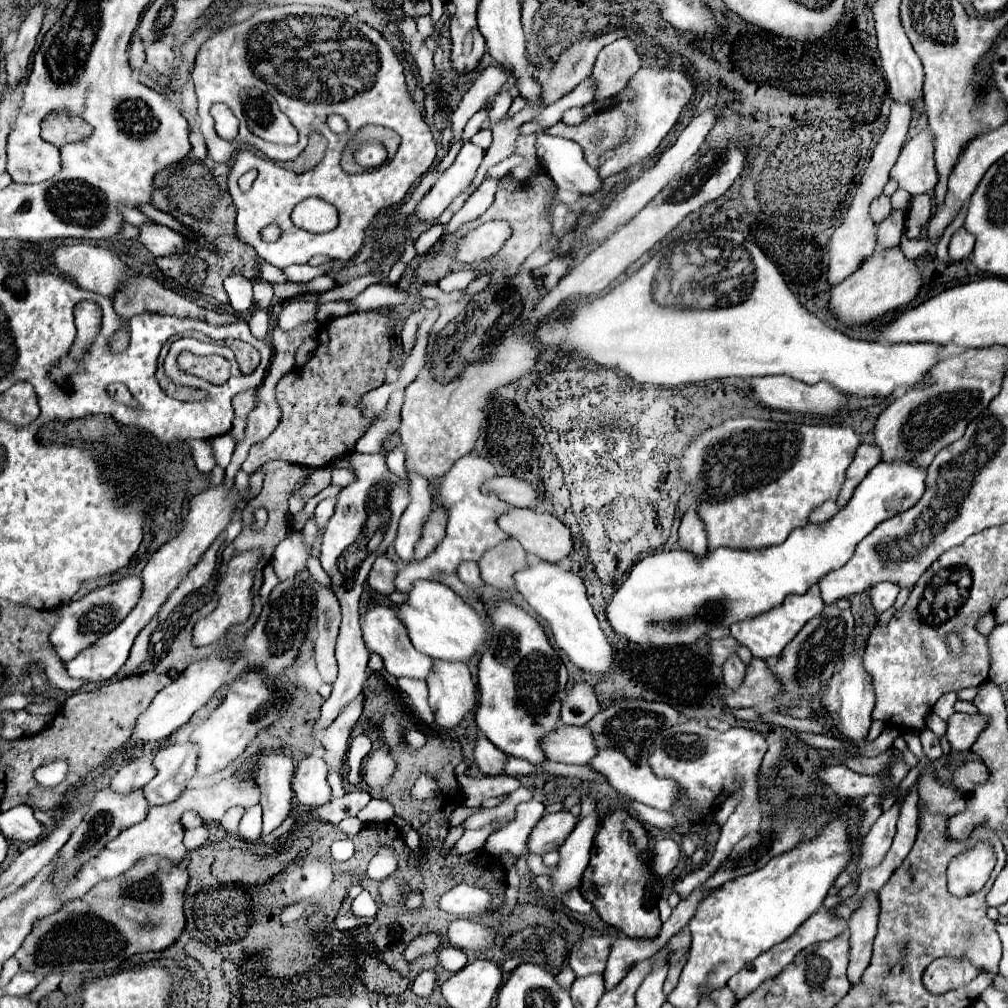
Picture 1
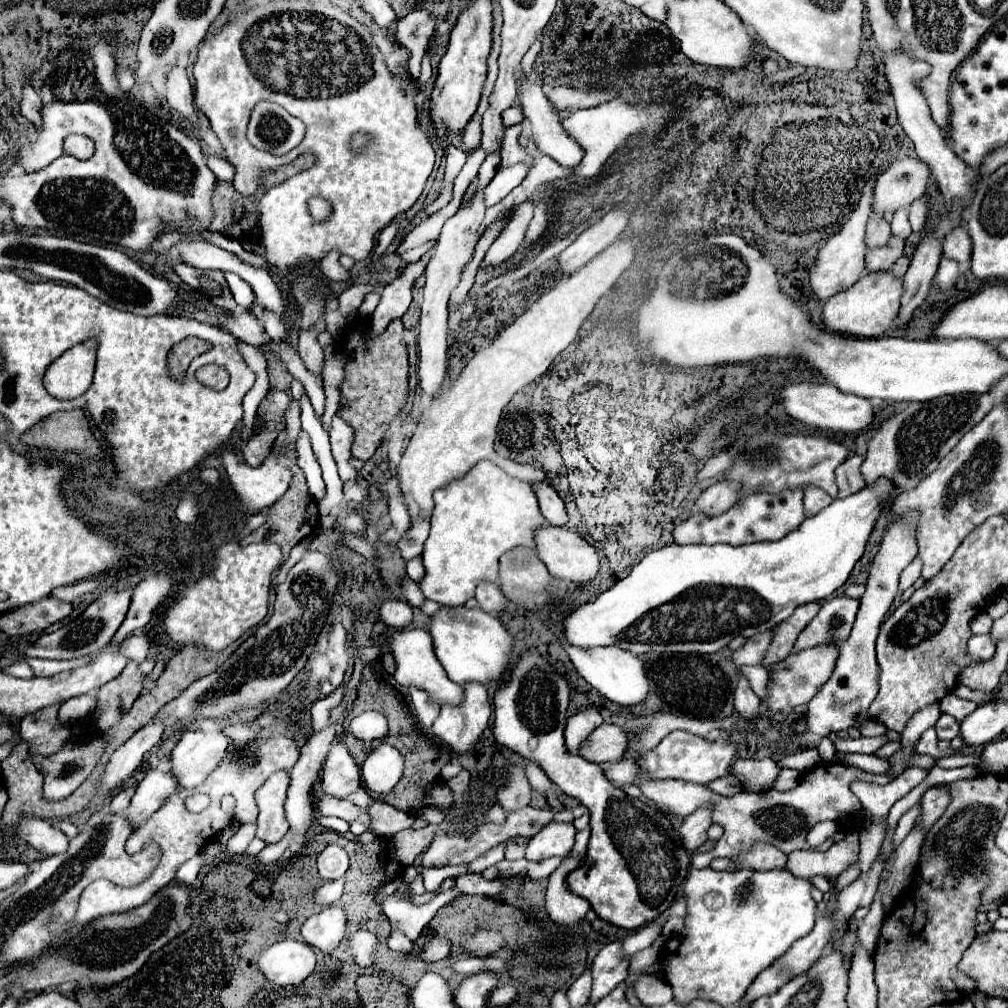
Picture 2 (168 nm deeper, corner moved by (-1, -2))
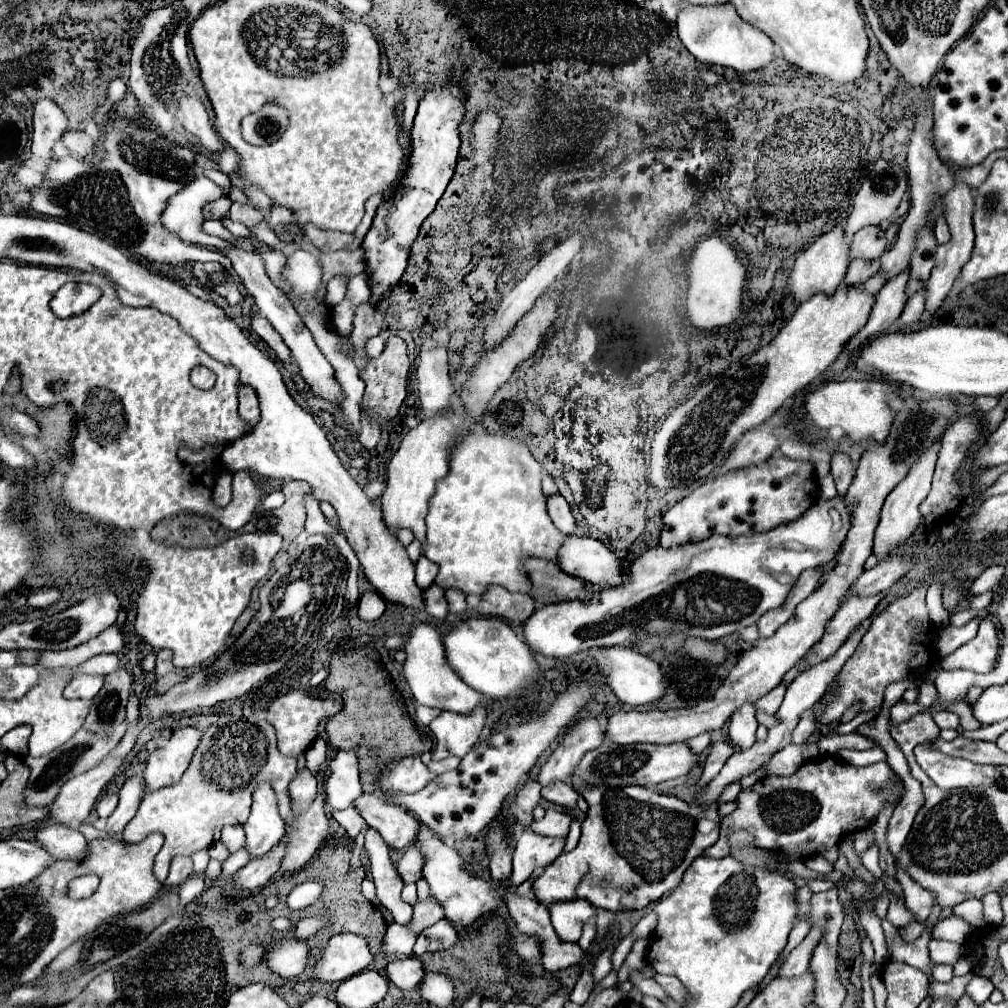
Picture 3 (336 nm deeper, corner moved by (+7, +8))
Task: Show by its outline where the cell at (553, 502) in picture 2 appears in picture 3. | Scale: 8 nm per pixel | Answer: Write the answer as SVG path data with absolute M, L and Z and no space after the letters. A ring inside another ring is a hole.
M558 493L548 495L546 497L546 509L548 509L548 515L554 521L554 525L564 535L574 535L576 523L574 523L574 517L572 517L570 507L568 507L568 503L566 503L566 499L562 495L558 495Z

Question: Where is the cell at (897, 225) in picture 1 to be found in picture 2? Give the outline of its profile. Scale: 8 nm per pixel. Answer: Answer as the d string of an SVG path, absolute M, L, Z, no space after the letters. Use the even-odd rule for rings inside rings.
M892 237L886 249L872 249L870 253L866 253L866 271L868 273L890 271L890 267L898 261L902 251L904 251L904 241L900 237Z

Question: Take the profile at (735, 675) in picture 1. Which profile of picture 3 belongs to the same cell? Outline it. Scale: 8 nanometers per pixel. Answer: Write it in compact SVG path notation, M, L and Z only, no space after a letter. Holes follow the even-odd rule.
M746 703L738 711L734 711L734 715L730 717L728 729L730 729L730 739L734 741L734 745L738 745L740 749L752 747L756 741L756 729L758 729L756 707L752 703Z

